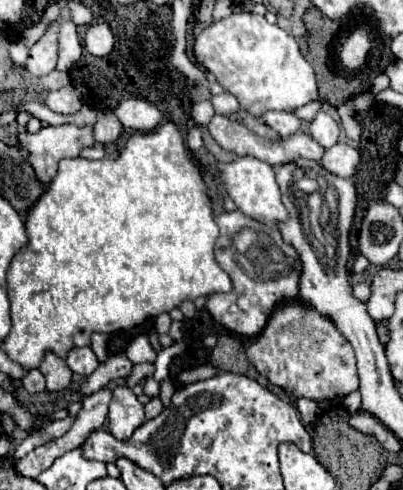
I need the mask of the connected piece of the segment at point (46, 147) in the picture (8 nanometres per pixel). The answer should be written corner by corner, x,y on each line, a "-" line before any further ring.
47,126
37,134
25,132
19,136
19,144
29,150
29,164
35,168
35,174
43,184
57,174
57,164
63,158
77,158
81,148
93,146
93,128
91,126

